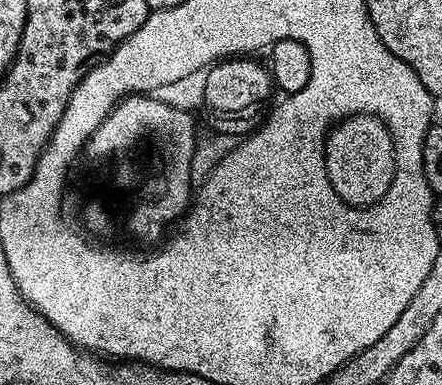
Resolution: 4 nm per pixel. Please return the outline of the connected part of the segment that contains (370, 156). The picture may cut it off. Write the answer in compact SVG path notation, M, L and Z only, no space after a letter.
M357 114L338 123L329 139L328 165L339 193L359 206L372 206L381 201L395 175L395 139L385 124L372 114Z

